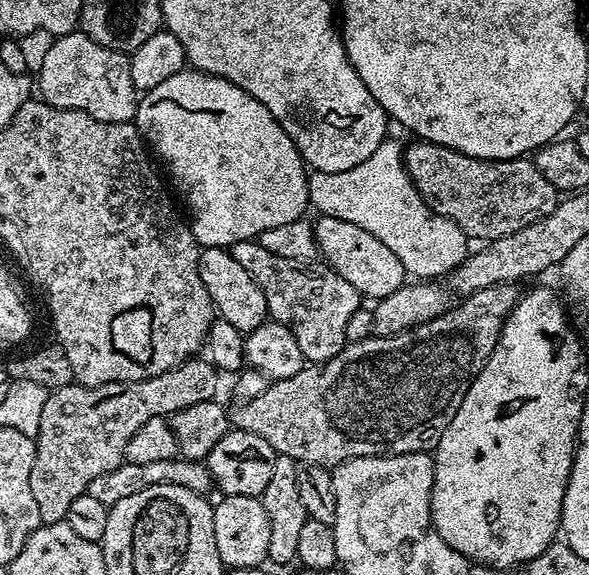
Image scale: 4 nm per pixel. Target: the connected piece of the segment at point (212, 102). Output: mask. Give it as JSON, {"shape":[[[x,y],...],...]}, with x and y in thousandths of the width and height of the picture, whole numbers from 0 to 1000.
{"shape":[[[316,122],[290,129],[290,136],[234,172],[229,214],[251,256],[287,283],[287,306],[321,353],[328,410],[341,431],[387,435],[399,421],[441,414],[447,400],[482,393],[520,374],[518,362],[526,360],[525,308],[511,264],[480,219],[460,205],[460,191],[426,170],[419,157],[350,125]]]}

